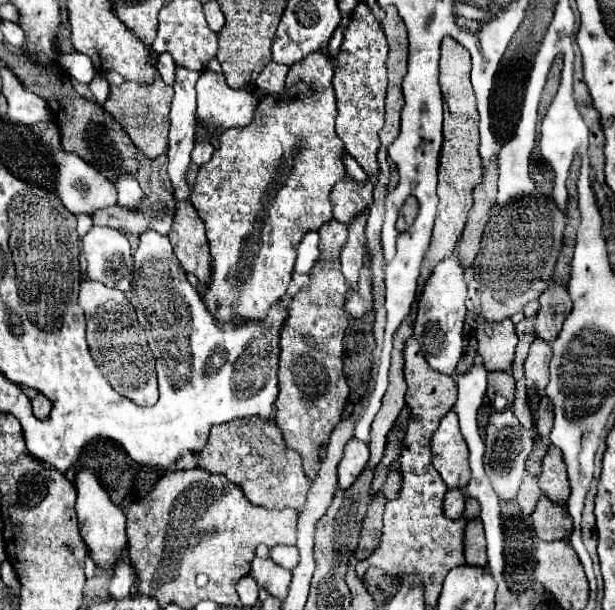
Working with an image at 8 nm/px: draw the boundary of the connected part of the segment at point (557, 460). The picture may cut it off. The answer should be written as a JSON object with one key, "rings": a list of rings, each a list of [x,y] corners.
{"rings":[[[555,445],[549,447],[549,451],[543,459],[543,471],[539,475],[539,487],[557,505],[565,505],[565,501],[571,495],[571,487],[569,487],[569,479],[567,479],[567,467],[563,463],[563,455],[561,455],[559,447],[555,447]]]}

